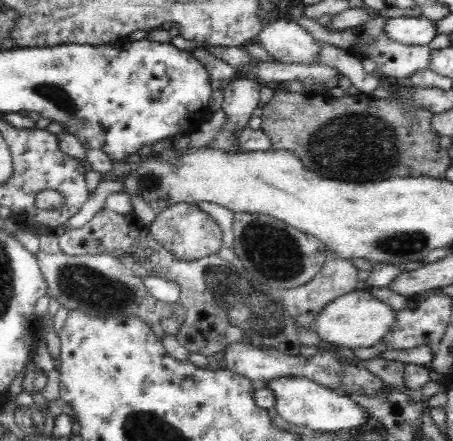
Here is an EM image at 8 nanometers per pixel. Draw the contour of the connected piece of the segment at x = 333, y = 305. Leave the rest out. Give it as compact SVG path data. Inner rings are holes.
M363 285L348 294L340 295L328 302L316 316L314 326L318 338L328 347L372 347L394 324L394 310L389 305L375 299Z

